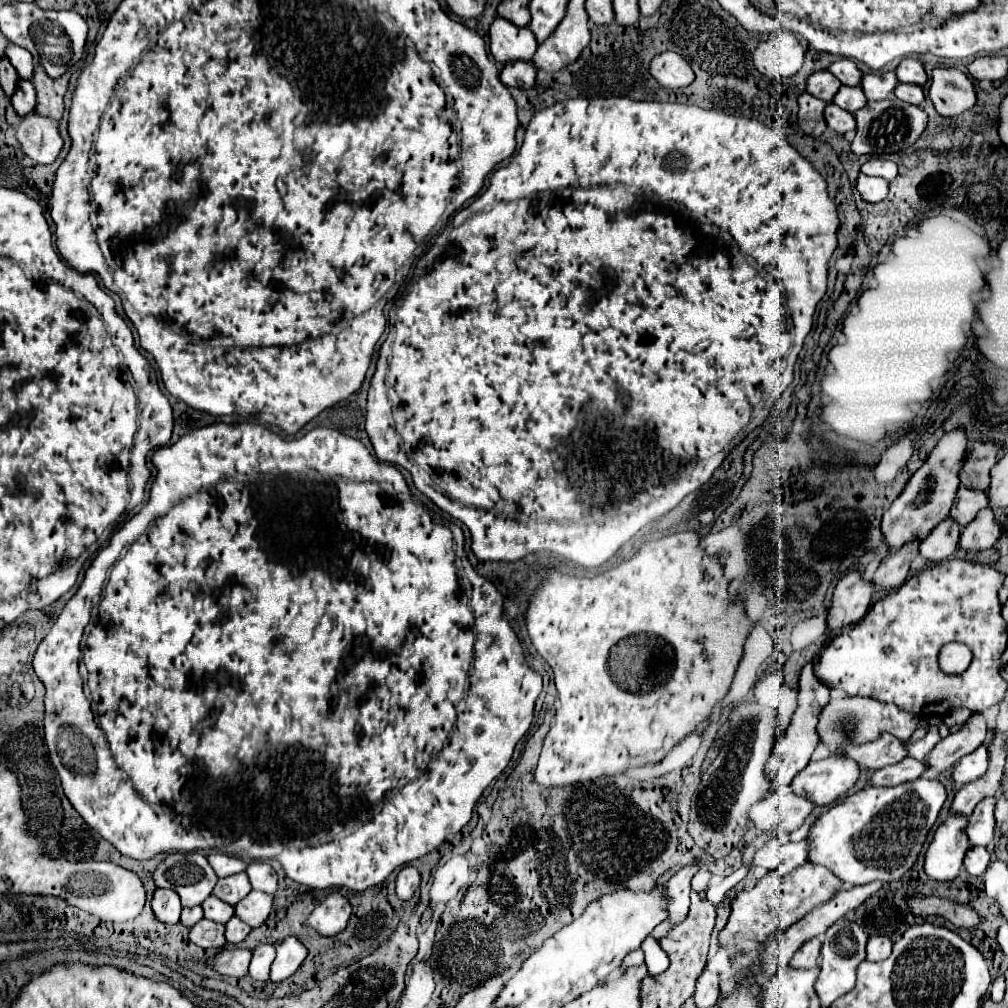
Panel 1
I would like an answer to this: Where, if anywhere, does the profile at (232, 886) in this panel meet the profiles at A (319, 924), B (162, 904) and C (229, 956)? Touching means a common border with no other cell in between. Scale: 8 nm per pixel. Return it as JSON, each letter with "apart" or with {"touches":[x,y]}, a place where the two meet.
{"A":"apart","B":"apart","C":"apart"}

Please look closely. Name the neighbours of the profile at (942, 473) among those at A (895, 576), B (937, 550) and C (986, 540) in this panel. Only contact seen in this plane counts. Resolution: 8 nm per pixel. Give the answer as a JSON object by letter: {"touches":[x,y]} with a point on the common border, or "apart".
{"A":{"touches":[905,544]},"B":{"touches":[933,528]},"C":"apart"}

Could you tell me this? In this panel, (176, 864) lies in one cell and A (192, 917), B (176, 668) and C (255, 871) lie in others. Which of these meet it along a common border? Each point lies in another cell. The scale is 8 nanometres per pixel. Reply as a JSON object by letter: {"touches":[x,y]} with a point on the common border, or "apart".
{"A":{"touches":[192,906]},"B":{"touches":[183,851]},"C":"apart"}

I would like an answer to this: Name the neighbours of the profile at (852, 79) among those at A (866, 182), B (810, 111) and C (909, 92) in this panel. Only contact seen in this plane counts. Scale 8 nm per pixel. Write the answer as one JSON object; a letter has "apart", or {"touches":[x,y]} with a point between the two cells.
{"A":"apart","B":"apart","C":"apart"}

